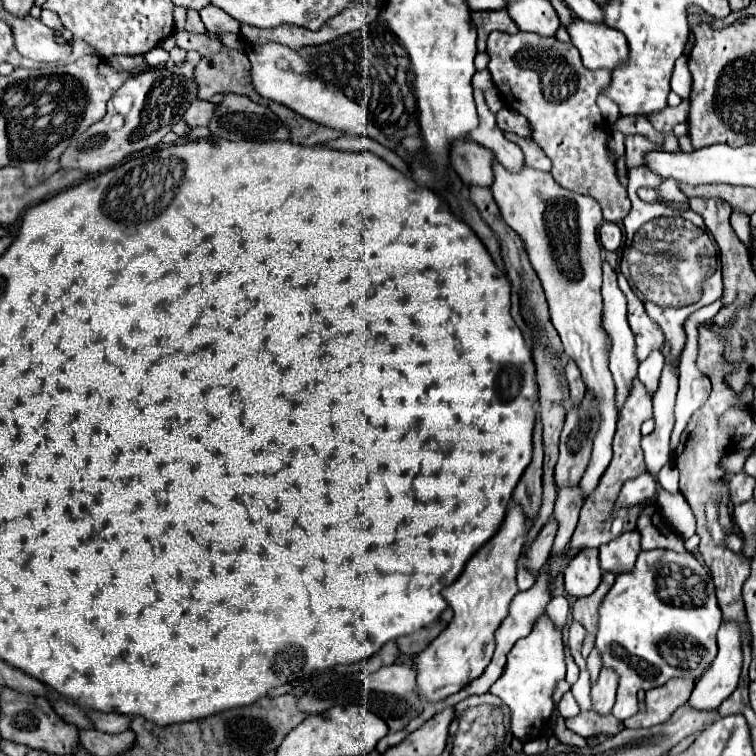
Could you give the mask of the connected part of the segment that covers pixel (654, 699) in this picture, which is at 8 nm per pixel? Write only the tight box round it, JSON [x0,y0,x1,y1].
[623,678,695,728]

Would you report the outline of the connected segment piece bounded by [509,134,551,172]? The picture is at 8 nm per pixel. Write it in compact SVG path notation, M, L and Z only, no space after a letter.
M509 134L509 136L517 138L517 140L511 140L511 142L515 142L523 150L525 164L529 168L535 168L535 170L541 170L541 172L549 172L551 170L551 160L547 158L547 154L535 142L531 142L531 140L519 140L517 134Z

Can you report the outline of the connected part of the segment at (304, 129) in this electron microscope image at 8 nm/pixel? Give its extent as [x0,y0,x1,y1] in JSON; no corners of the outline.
[273,102,341,146]

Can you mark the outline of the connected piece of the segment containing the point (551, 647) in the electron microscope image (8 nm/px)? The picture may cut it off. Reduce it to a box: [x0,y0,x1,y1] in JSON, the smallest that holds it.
[489,614,565,742]

